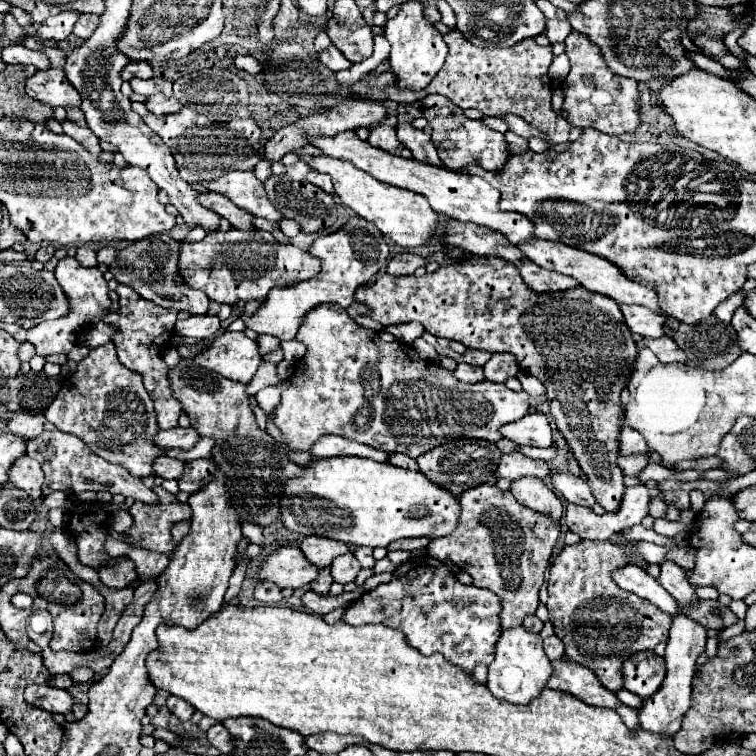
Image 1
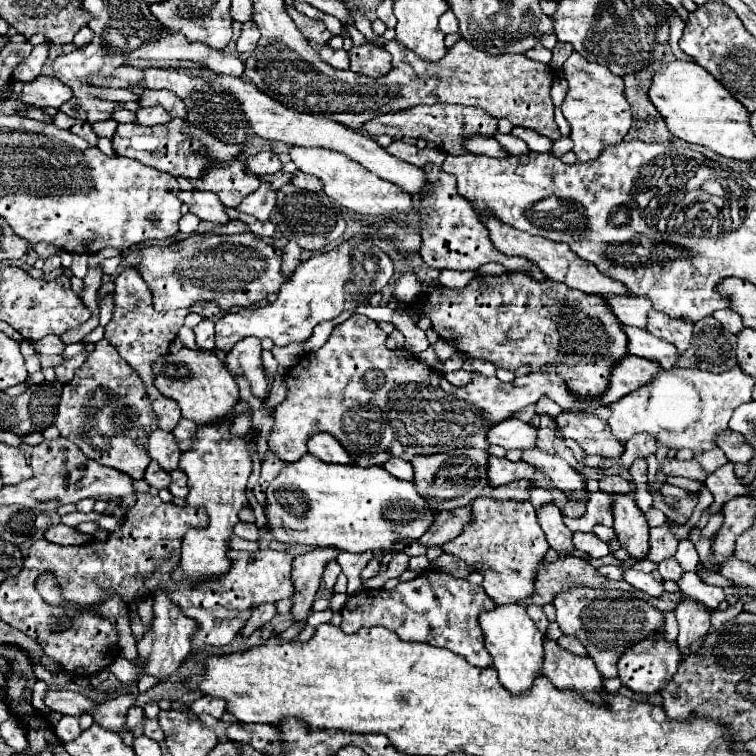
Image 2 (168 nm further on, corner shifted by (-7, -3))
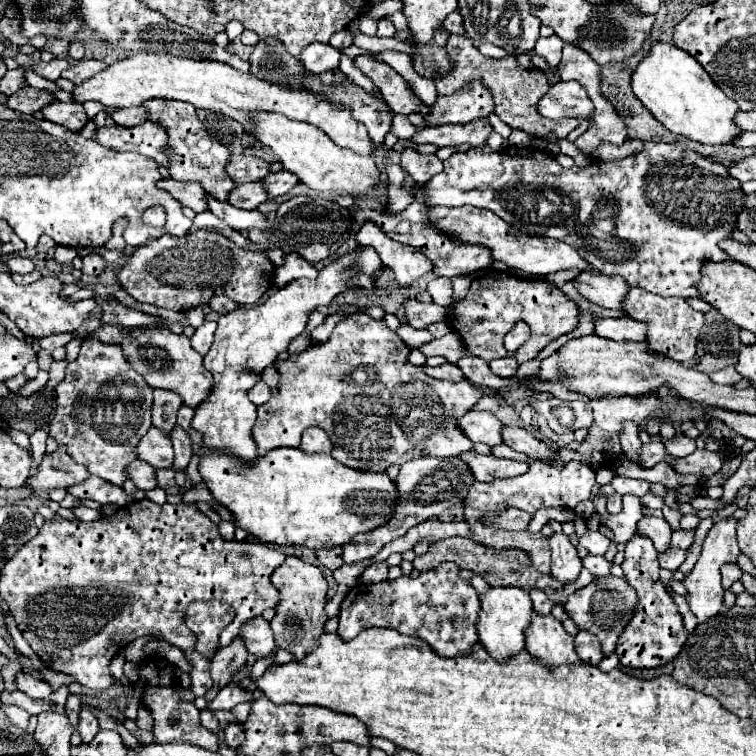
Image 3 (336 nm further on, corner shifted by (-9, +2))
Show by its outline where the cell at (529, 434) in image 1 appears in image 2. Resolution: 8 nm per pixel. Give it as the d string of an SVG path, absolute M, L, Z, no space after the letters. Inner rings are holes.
M509 418L505 422L497 422L497 426L491 426L487 430L487 442L489 444L497 444L505 450L527 450L527 448L535 448L535 426L533 424L525 424L521 420Z

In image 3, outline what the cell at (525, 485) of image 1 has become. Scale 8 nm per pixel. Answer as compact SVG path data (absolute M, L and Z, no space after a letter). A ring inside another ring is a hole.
M553 533L549 537L549 545L551 545L551 573L555 579L563 581L563 583L571 583L579 577L581 571L581 559L577 555L575 545L571 543L569 535L561 533Z

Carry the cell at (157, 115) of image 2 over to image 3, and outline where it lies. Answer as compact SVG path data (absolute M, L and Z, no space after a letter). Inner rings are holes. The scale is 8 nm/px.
M129 107L129 109L115 109L115 113L111 115L115 123L123 125L123 127L133 127L133 125L141 125L149 119L149 113L145 107Z

